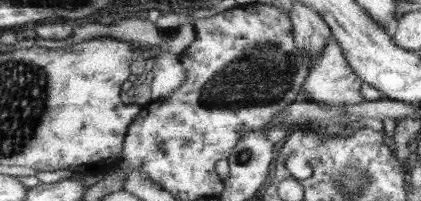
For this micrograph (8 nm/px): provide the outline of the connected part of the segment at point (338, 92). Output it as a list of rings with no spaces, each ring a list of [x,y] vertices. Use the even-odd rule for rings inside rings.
[[[332,36],[322,54],[312,61],[310,74],[303,86],[303,90],[307,95],[305,99],[300,96],[298,100],[330,106],[362,104],[365,101],[362,99],[362,94],[360,94],[362,84],[364,84],[364,81],[349,65],[345,50],[342,50],[341,44]]]

